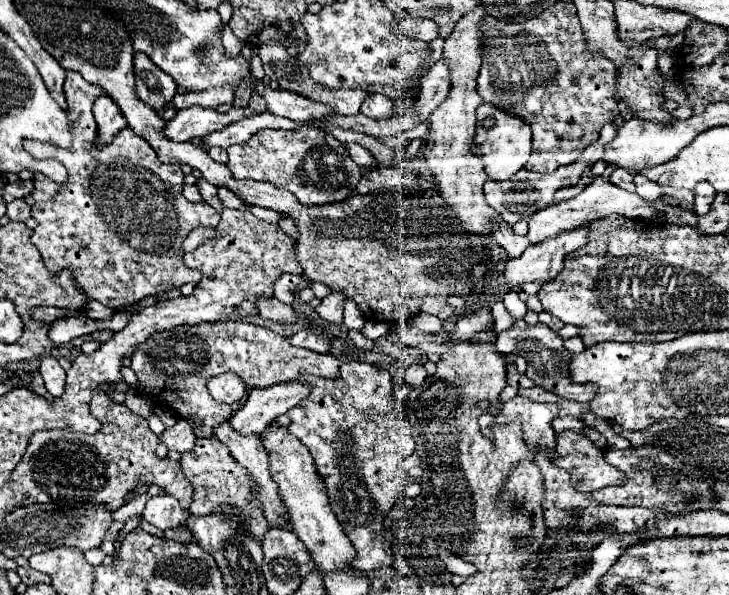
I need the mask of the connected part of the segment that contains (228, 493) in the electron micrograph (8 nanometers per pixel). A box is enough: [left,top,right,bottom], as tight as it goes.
[180,438,270,540]

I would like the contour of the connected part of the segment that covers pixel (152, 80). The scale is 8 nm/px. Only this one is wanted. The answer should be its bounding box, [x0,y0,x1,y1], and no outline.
[134,54,176,110]

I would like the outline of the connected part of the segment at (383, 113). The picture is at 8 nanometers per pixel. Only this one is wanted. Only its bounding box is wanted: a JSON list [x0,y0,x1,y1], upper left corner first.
[362,94,396,120]

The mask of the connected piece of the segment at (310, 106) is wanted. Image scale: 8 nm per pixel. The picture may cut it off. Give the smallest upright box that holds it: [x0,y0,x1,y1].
[250,80,334,124]

